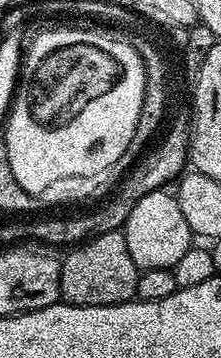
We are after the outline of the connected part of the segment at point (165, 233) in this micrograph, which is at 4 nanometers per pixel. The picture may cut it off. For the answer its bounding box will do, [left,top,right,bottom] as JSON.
[122,189,193,270]

